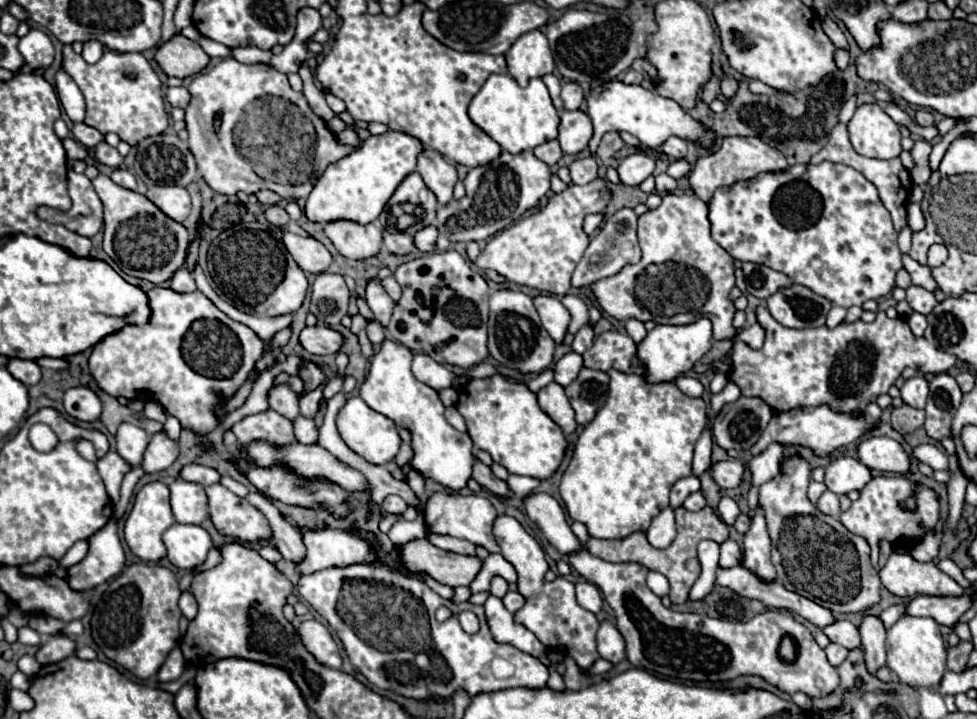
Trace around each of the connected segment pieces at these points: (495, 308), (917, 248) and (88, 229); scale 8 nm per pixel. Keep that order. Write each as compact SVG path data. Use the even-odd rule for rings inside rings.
M500 289L490 295L490 323L488 323L488 351L504 367L514 369L522 375L542 373L552 367L556 343L542 327L538 311L532 299L520 291Z
M928 197L924 198L921 202L921 209L925 218L925 227L922 231L916 231L912 235L912 249L910 249L910 257L916 259L920 265L926 265L926 255L928 255L928 249L930 245L934 243L944 243L942 237L936 233L934 229L934 223L932 223L932 217L928 211Z
M68 171L68 195L72 199L72 207L62 213L48 207L40 207L44 219L54 219L54 223L64 225L72 233L82 237L94 237L102 229L102 201L98 199L90 179L82 173Z

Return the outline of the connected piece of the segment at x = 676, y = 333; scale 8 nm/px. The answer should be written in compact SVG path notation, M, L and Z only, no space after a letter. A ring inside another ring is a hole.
M706 317L692 325L682 325L682 327L672 327L672 325L656 325L648 335L638 343L636 347L636 359L644 363L644 379L648 383L666 383L674 381L680 375L688 373L700 359L702 355L710 349L712 345L712 325Z

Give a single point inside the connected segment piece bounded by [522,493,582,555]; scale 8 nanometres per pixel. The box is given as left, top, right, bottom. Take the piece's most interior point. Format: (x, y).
(543, 510)

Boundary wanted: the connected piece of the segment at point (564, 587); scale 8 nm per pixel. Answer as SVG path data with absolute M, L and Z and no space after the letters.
M498 517L494 521L494 537L500 545L500 555L514 565L516 575L518 575L518 593L526 599L524 607L514 613L516 621L522 623L526 629L530 629L538 641L546 649L562 651L570 655L578 667L588 669L600 655L596 651L596 631L600 627L598 619L594 613L582 609L576 603L574 597L574 583L570 583L565 577L560 575L554 581L546 581L544 575L548 571L548 563L544 559L544 551L536 543L532 535L524 531L524 527L514 519L514 517Z

